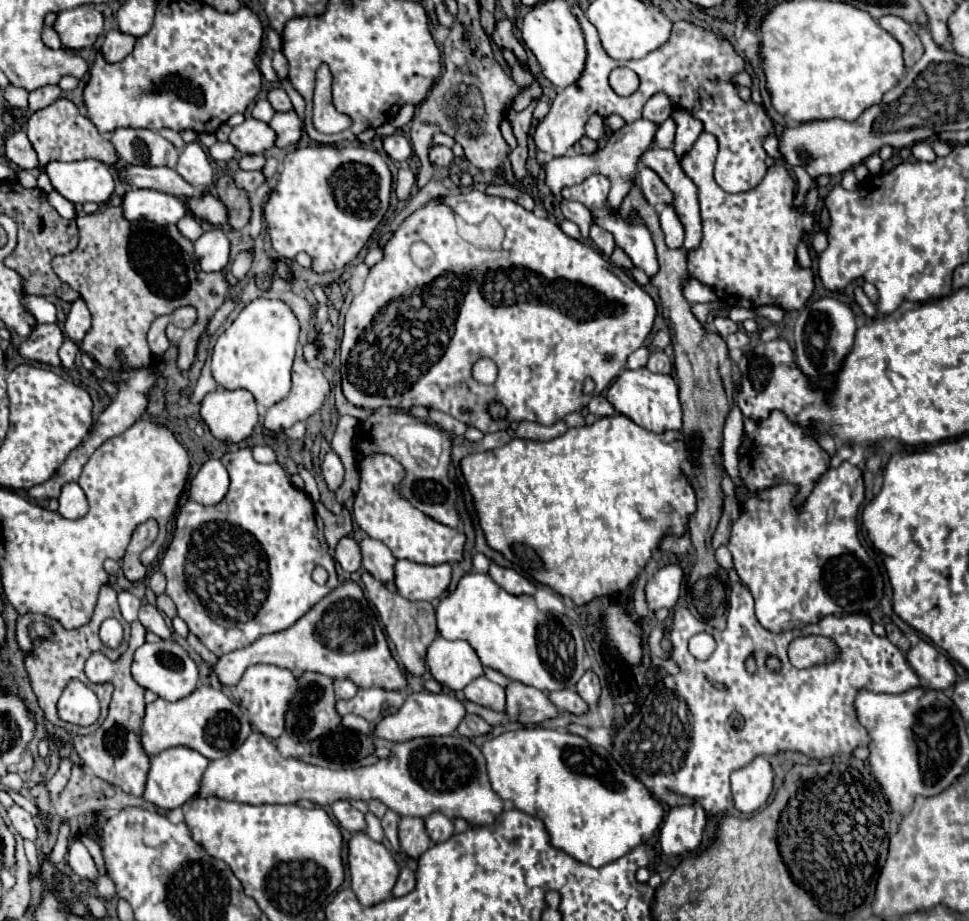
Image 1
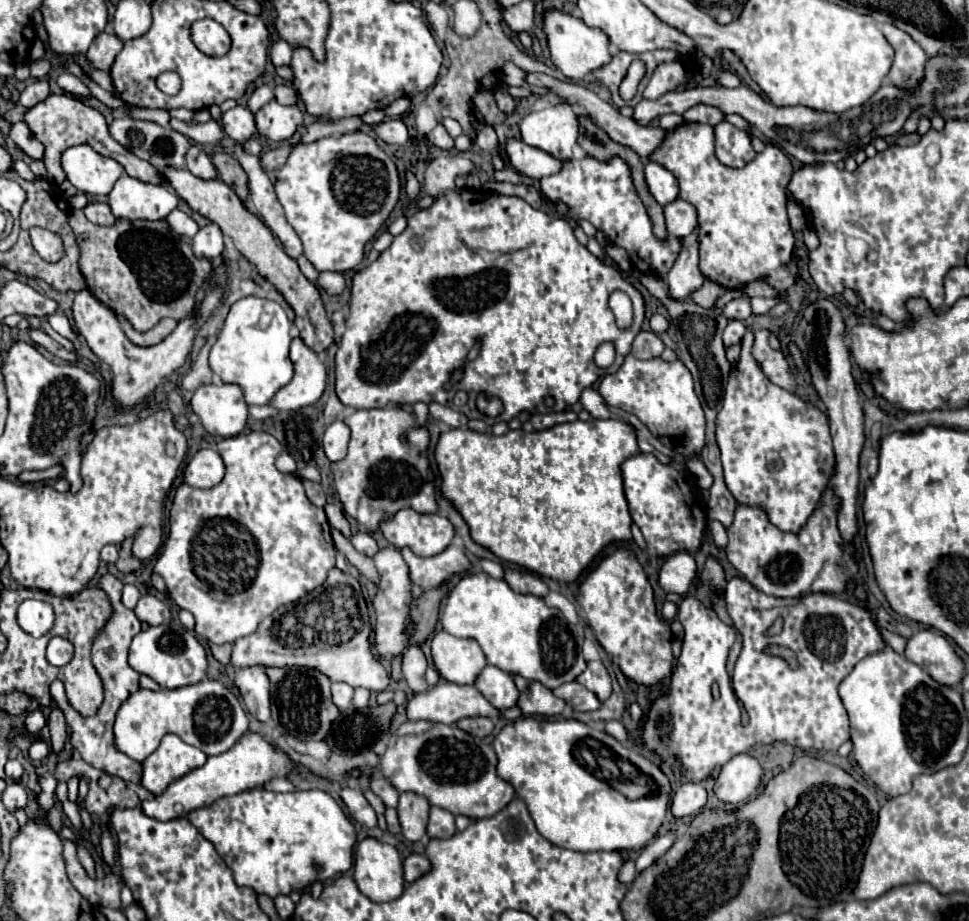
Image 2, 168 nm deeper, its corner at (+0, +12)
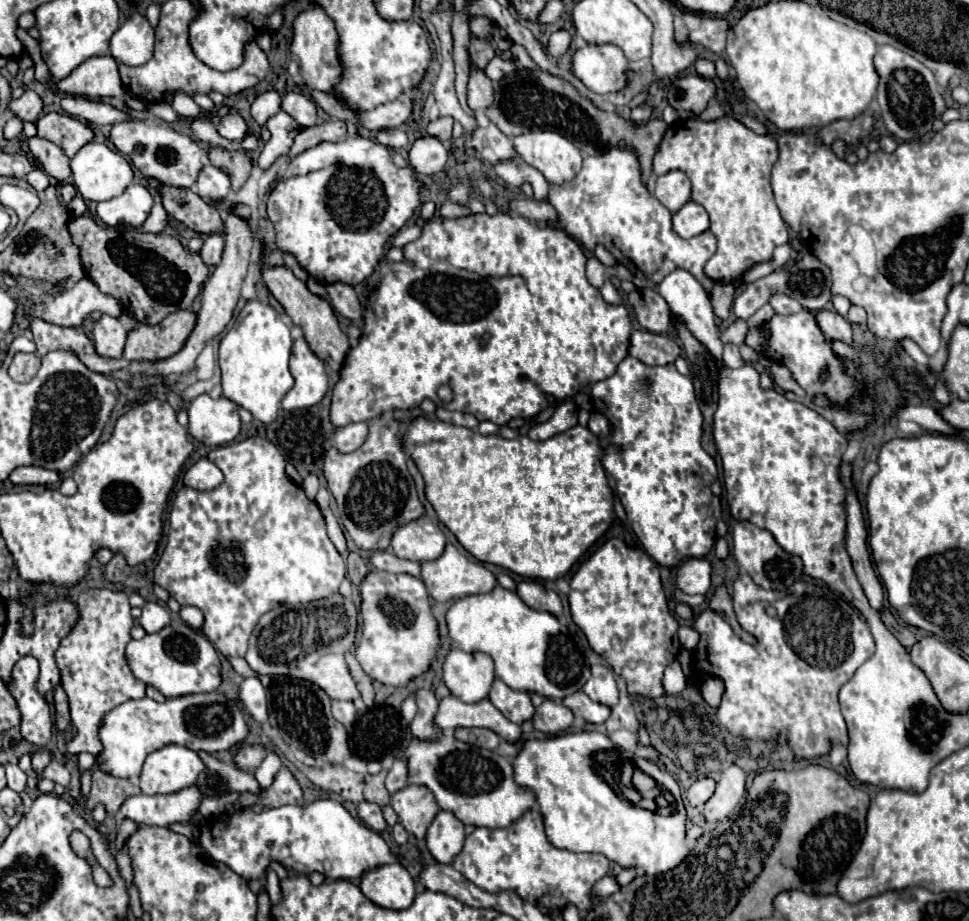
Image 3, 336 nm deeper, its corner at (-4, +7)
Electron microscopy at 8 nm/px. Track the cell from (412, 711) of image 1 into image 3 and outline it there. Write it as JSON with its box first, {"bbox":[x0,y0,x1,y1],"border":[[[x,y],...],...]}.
{"bbox":[434,695,520,741],"border":[[[448,695],[440,701],[434,725],[442,731],[458,729],[458,727],[484,727],[492,729],[506,741],[520,739],[520,725],[508,721],[492,703],[490,699],[482,699],[478,703],[464,703],[454,695]]]}

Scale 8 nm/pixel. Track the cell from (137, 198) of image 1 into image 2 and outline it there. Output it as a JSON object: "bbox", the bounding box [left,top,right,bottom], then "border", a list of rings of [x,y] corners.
{"bbox":[108,174,178,220],"border":[[[128,174],[120,176],[108,194],[108,206],[116,218],[124,220],[164,220],[178,204],[178,196],[168,186],[144,184]]]}

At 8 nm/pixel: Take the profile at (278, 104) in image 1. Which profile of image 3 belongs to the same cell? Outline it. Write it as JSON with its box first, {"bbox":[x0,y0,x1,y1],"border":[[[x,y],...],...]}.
{"bbox":[282,93,318,127],"border":[[[286,93],[282,97],[282,109],[292,115],[302,127],[312,127],[318,119],[314,101],[302,93]]]}

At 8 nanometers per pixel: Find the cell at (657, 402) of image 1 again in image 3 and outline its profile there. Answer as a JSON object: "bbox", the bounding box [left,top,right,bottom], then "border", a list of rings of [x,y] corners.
{"bbox":[592,355,722,567],"border":[[[628,355],[612,377],[592,385],[592,399],[594,409],[606,415],[612,423],[604,455],[604,469],[616,481],[616,493],[642,549],[664,567],[676,567],[688,557],[708,555],[716,541],[716,521],[722,517],[722,507],[720,499],[710,491],[718,471],[714,459],[700,445],[702,413],[696,403],[690,377],[678,373],[674,363],[650,367]]]}

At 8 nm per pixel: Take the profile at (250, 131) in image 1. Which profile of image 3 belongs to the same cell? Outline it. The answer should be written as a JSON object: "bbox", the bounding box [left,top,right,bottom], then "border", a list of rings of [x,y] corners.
{"bbox":[218,113,248,141],"border":[[[228,113],[220,119],[218,131],[228,141],[242,141],[248,135],[248,125],[240,113]]]}

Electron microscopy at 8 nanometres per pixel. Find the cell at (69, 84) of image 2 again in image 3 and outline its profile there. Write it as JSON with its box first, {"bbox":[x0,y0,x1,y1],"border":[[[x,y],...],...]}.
{"bbox":[60,95,132,125],"border":[[[64,95],[60,105],[68,115],[72,115],[76,119],[84,119],[84,121],[94,123],[94,125],[104,125],[104,123],[114,125],[114,123],[120,123],[120,121],[132,119],[126,111],[116,109],[110,103],[86,99],[86,97],[80,97],[80,95]]]}

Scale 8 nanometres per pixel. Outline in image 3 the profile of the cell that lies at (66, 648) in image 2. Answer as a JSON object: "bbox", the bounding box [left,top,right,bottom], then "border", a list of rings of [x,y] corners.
{"bbox":[54,587,146,757],"border":[[[108,587],[88,589],[76,597],[76,603],[80,609],[76,629],[60,641],[60,647],[54,655],[62,675],[62,687],[70,701],[72,727],[76,729],[72,739],[66,743],[66,749],[72,755],[86,751],[94,757],[100,757],[104,747],[100,745],[98,731],[104,713],[128,699],[142,699],[146,695],[146,685],[134,677],[124,655],[124,649],[132,639],[130,629],[134,625],[128,595]]]}

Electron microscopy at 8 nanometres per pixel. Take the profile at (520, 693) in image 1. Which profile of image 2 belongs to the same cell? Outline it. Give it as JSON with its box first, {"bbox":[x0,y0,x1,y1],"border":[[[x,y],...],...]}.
{"bbox":[518,682,566,716],"border":[[[532,682],[518,700],[518,708],[524,712],[524,716],[558,716],[564,706],[566,702],[556,698],[552,690],[548,690],[540,682]]]}

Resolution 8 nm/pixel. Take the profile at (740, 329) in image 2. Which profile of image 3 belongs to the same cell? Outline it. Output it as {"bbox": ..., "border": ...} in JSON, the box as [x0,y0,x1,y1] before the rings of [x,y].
{"bbox":[722,343,744,367],"border":[[[726,343],[726,345],[724,345],[724,353],[722,353],[722,361],[724,361],[726,367],[742,367],[744,361],[742,361],[742,357],[740,357],[738,345]]]}

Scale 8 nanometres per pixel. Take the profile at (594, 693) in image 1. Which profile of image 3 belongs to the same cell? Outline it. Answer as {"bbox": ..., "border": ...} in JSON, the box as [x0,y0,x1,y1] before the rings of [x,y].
{"bbox":[582,665,618,707],"border":[[[594,665],[592,675],[582,687],[582,691],[596,703],[614,707],[618,703],[618,687],[614,681],[614,673],[606,665]]]}

